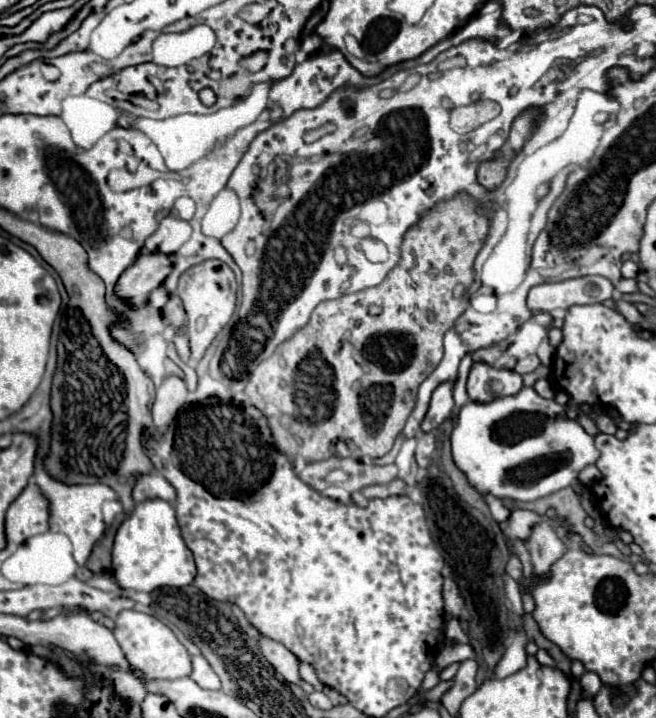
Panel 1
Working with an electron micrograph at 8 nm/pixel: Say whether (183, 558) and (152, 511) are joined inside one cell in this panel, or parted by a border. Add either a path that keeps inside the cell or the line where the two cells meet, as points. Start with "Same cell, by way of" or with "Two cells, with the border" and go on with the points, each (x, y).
Same cell, by way of (158, 518)

